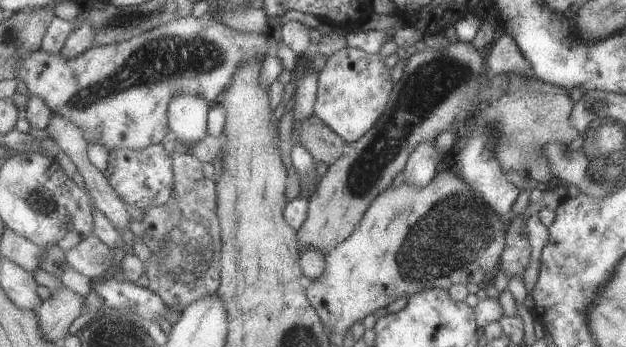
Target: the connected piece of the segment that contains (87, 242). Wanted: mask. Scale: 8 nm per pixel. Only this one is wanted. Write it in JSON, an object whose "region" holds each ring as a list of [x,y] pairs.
{"region":[[[95,236],[84,237],[76,247],[65,253],[65,263],[88,280],[108,275],[113,268],[113,254]]]}

